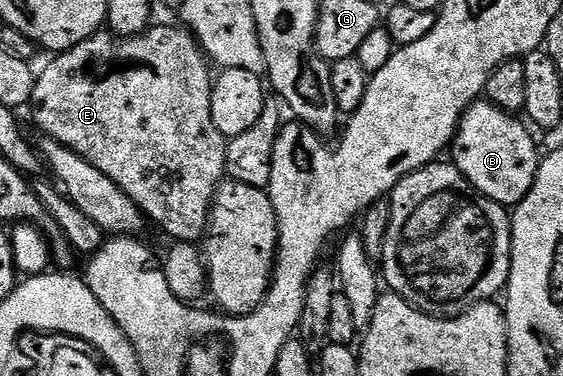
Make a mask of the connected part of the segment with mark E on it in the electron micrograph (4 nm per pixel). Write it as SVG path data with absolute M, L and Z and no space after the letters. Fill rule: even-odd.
M152 25L143 31L142 34L130 36L116 36L111 32L100 32L91 38L86 38L81 44L73 48L56 53L55 58L42 71L38 71L33 88L33 96L29 103L29 111L35 117L37 125L43 129L42 133L48 138L65 144L73 153L79 154L93 168L101 168L113 184L117 184L133 200L136 206L143 212L150 221L155 221L165 233L176 243L198 243L206 235L207 223L211 216L211 202L215 198L215 190L220 182L224 181L227 168L227 142L223 134L213 124L213 112L211 111L211 87L213 85L213 74L207 71L208 59L205 57L203 47L199 39L187 28L175 26Z

